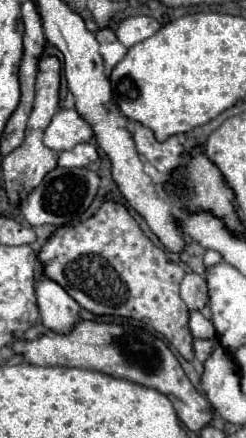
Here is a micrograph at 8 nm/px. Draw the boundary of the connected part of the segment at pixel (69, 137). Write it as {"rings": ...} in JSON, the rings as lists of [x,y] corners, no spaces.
{"rings":[[[61,108],[55,112],[51,124],[47,126],[43,142],[47,148],[63,152],[75,148],[81,142],[89,142],[91,138],[93,138],[93,128],[89,126],[89,122],[83,116],[79,116],[77,110]]]}

